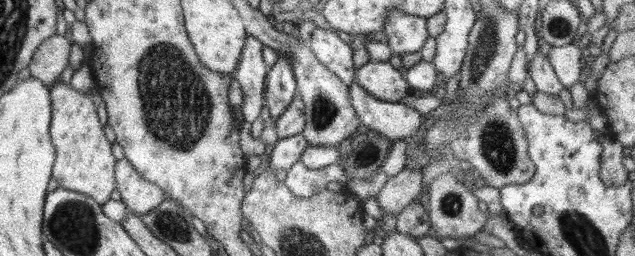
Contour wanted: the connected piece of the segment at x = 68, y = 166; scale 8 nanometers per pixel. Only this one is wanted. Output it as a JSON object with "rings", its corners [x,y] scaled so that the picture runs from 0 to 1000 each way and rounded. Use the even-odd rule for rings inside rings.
{"rings":[[[91,313],[77,340],[80,367],[80,484],[77,516],[87,574],[87,633],[82,691],[94,734],[131,754],[164,801],[173,754],[184,730],[181,645],[184,621],[173,586],[175,559],[165,531],[162,492],[154,469],[151,414],[140,367],[115,348]]]}

